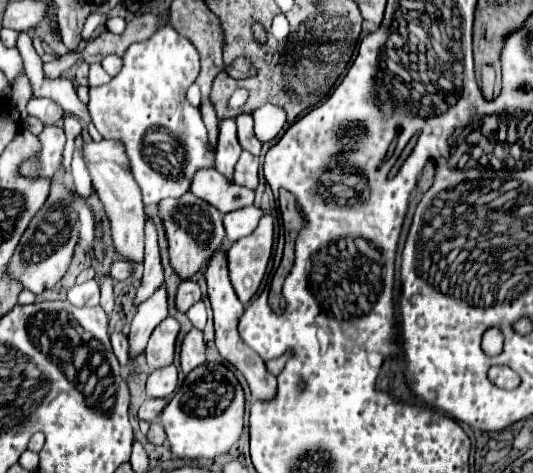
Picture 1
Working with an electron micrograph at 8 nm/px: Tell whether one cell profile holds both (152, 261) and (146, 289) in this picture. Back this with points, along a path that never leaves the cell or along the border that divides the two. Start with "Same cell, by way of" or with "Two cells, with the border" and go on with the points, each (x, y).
Same cell, by way of (154, 275)

